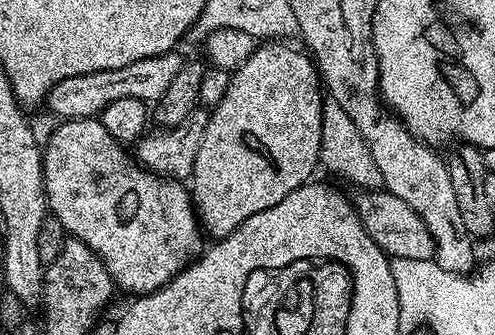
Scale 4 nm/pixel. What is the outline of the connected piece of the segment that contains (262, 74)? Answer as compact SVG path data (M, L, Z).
M265 41L253 50L251 57L243 61L236 71L232 72L227 85L227 93L219 105L209 111L209 120L205 126L203 137L199 141L199 149L195 153L193 162L193 174L191 176L191 198L193 206L197 212L197 222L203 228L206 236L214 240L222 239L231 234L247 217L255 217L255 213L263 213L263 209L271 209L271 205L279 205L287 193L295 193L303 184L310 182L314 178L313 170L318 170L321 157L321 130L323 129L323 109L327 102L323 94L323 84L321 76L317 73L317 65L312 58L300 46L292 47L289 41Z

